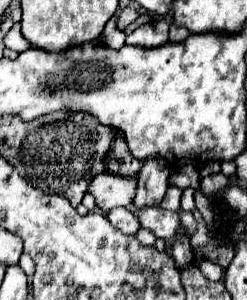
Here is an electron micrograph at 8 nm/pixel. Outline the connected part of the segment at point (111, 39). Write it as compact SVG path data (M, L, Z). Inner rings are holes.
M115 17L105 25L101 33L101 43L111 49L121 49L125 45L125 33L121 29L115 29Z

